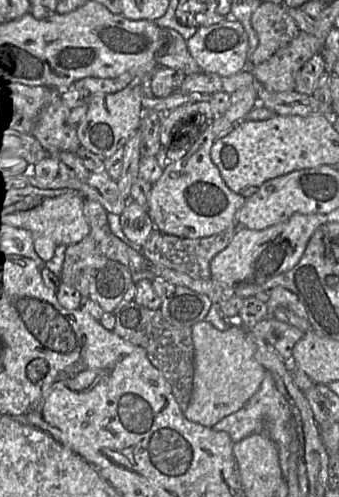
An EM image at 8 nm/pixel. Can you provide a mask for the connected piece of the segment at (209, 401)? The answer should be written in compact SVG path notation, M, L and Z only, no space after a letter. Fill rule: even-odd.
M206 321L195 323L191 328L194 346L193 388L183 414L193 423L212 428L243 407L260 387L266 369L255 359L253 344L243 328L234 325L221 331Z

